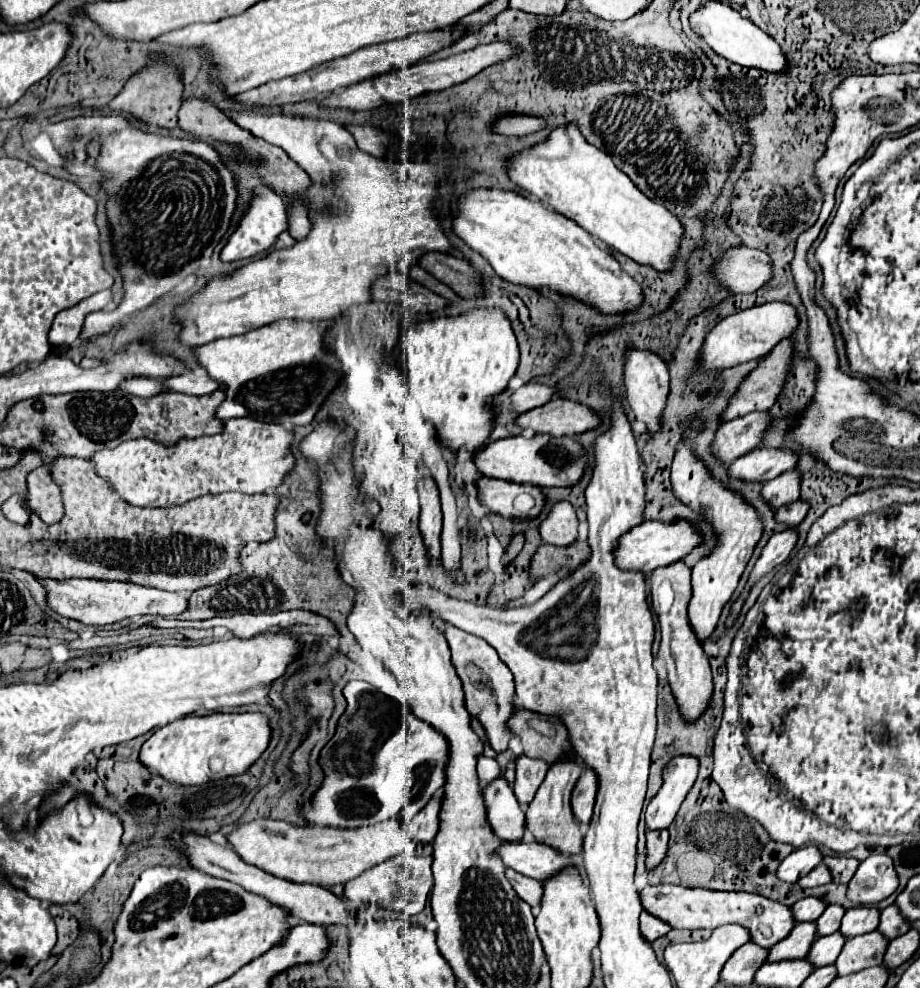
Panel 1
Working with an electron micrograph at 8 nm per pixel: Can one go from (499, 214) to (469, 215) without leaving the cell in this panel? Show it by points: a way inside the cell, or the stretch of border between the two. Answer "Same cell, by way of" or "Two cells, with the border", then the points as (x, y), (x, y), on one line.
Same cell, by way of (484, 219)

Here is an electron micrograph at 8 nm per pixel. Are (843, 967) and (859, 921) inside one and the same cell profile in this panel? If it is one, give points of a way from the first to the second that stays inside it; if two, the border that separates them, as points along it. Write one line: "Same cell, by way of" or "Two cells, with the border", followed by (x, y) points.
Two cells, with the border (848, 939), (854, 938), (855, 936), (860, 936), (861, 934), (867, 934), (867, 932), (873, 932), (873, 930), (878, 929)

